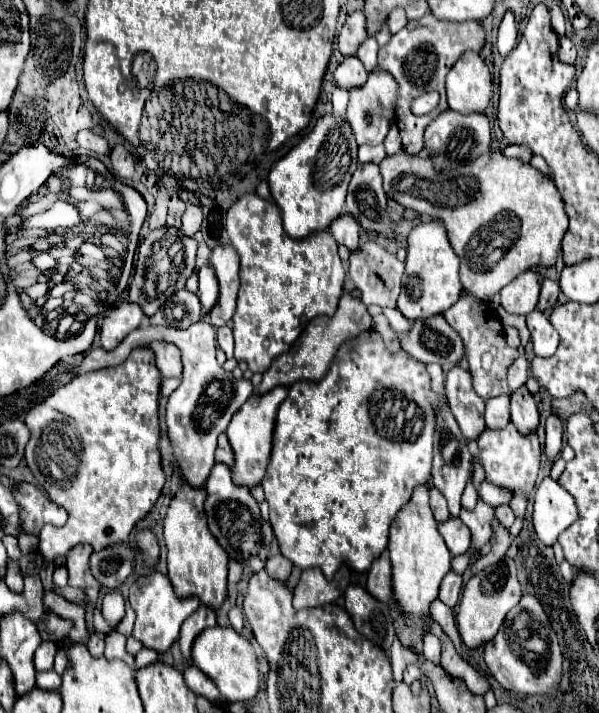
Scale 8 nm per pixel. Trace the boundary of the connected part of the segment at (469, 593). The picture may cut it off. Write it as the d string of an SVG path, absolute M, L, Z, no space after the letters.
M509 556L501 558L495 566L485 568L481 574L473 576L463 588L463 596L461 596L461 604L459 604L459 612L457 612L457 626L459 626L463 644L469 648L477 648L483 642L493 640L493 636L497 634L497 628L505 620L507 612L515 604L519 604L521 596L523 594L521 594L521 584L517 580L517 568Z

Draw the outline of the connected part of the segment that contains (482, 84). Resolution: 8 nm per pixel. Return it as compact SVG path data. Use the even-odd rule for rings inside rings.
M463 52L447 74L449 108L457 112L483 112L493 96L493 78L479 52Z

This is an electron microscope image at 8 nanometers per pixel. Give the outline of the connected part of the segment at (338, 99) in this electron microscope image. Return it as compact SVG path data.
M336 87L332 93L333 114L346 119L346 110L349 103L349 91Z

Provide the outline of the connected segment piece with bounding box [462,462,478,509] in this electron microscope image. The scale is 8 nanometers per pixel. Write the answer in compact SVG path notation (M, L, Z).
M471 462L471 476L469 476L468 483L462 495L462 507L466 509L474 508L477 504L478 495L473 486L473 470L475 470L475 462Z

